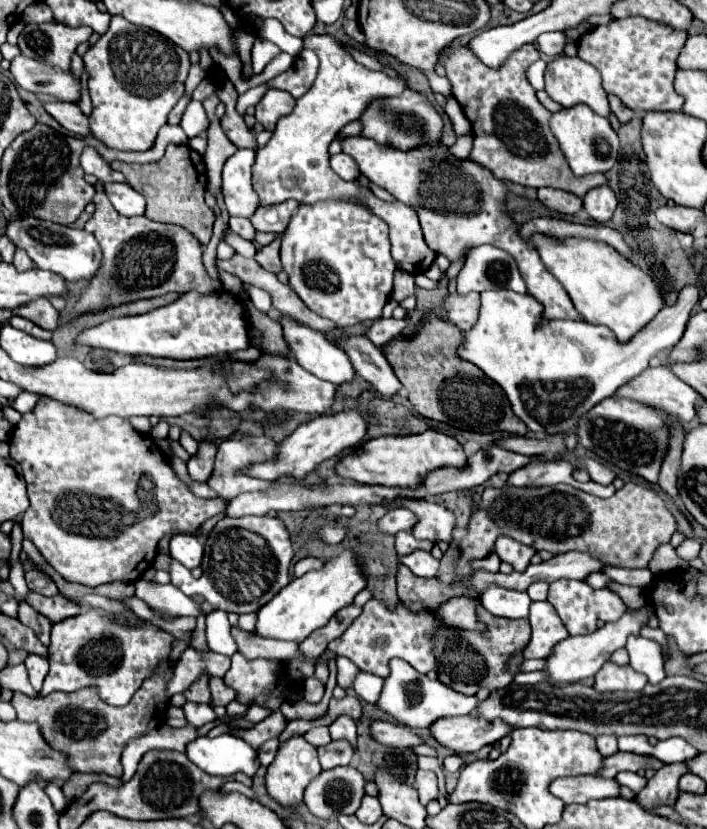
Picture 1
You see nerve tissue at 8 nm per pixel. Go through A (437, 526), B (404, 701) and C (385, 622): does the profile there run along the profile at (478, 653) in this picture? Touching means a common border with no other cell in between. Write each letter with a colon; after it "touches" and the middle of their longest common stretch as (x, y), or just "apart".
A: apart
B: touches (455, 690)
C: touches (460, 630)

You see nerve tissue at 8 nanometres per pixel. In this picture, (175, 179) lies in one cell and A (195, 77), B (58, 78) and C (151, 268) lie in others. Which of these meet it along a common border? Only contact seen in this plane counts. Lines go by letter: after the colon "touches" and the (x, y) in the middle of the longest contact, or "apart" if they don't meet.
A: apart
B: apart
C: touches (177, 225)

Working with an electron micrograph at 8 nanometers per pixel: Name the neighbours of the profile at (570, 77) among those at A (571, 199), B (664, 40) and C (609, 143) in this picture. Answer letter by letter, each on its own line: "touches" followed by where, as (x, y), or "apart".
A: apart
B: touches (595, 69)
C: touches (589, 107)

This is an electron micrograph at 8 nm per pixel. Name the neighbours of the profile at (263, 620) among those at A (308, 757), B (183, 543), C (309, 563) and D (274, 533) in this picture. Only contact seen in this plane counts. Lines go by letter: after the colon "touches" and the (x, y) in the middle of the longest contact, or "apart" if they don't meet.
A: apart
B: apart
C: touches (311, 570)
D: touches (272, 597)

